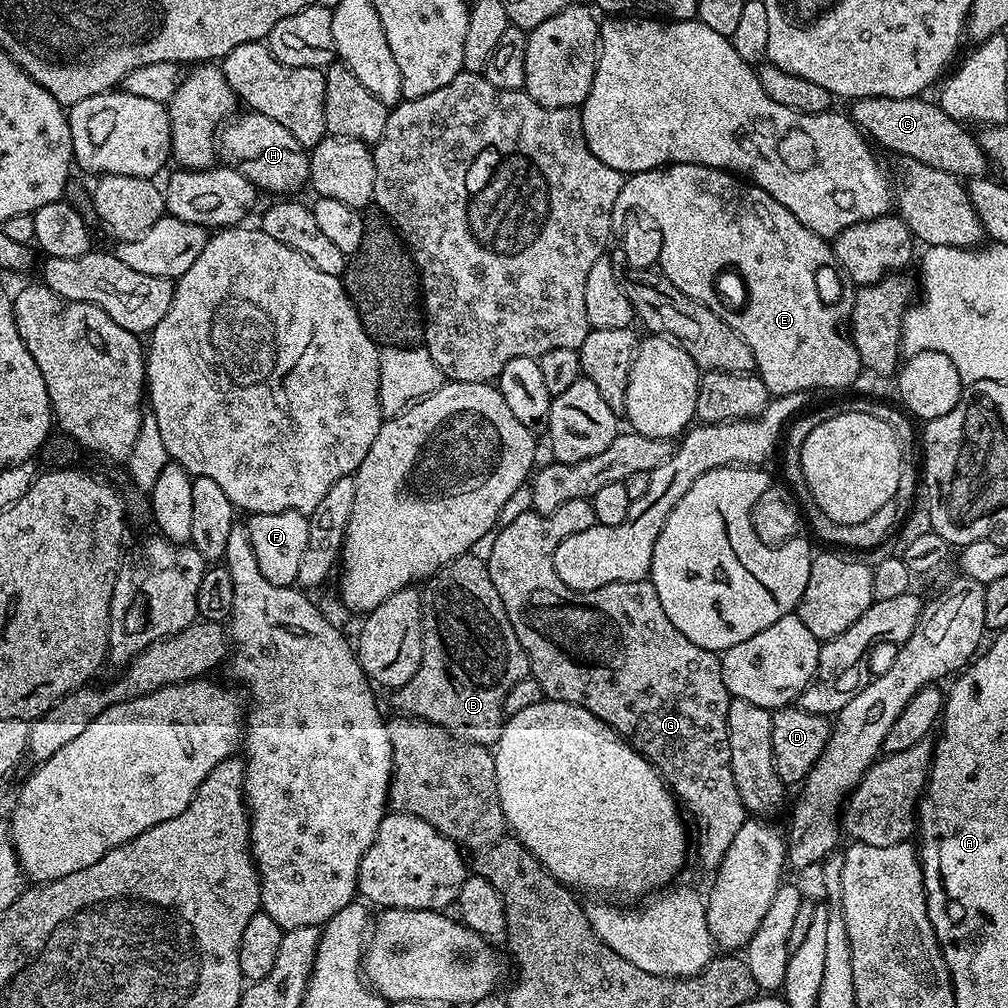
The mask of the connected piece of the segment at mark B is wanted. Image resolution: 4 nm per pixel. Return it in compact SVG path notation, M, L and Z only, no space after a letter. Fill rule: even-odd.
M471 554L459 556L431 577L426 587L428 593L425 591L422 596L422 666L418 666L418 674L414 674L414 678L410 678L406 686L391 693L392 704L400 708L396 710L403 715L425 720L427 724L443 730L449 737L465 744L495 745L504 729L504 700L512 687L522 682L530 672L526 650L522 650L522 642L518 642L518 634L514 634L514 626L506 614L506 606L502 606L502 598L498 598L498 590L494 590L494 582L490 582L490 570L485 561Z

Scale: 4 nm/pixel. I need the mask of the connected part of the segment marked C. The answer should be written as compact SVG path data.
M871 96L870 98L862 98L861 100L851 101L850 111L851 120L856 123L857 128L868 137L869 141L881 144L884 148L889 148L892 152L901 152L901 157L909 160L917 160L926 166L934 166L934 170L946 170L950 174L961 178L980 178L985 175L984 171L989 171L990 161L985 156L979 139L975 135L972 136L967 132L965 125L959 120L950 118L950 114L946 114L940 108L939 103L932 104L928 98L920 96L911 96L910 98L878 98Z

